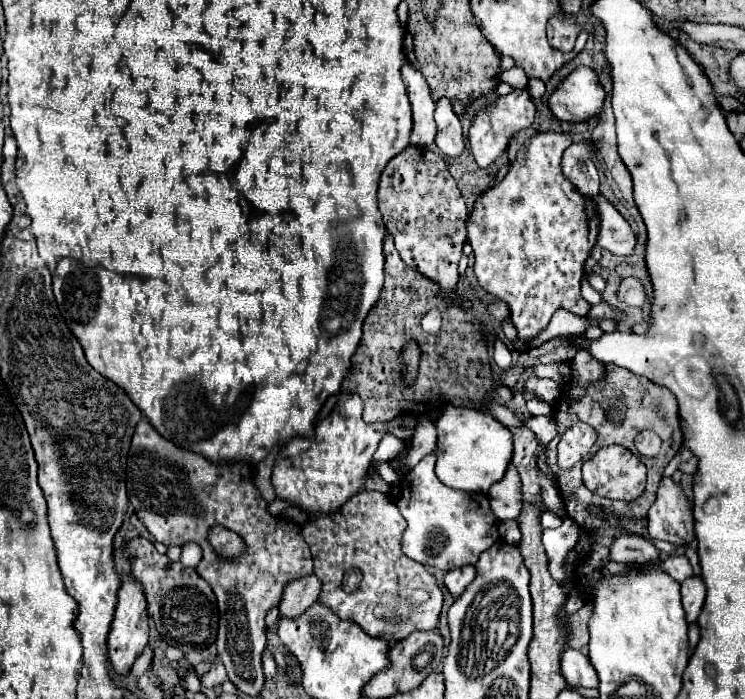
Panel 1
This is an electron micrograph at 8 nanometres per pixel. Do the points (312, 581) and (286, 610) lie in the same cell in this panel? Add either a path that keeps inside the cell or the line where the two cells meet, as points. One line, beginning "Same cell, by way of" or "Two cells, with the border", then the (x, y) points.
Same cell, by way of (305, 594), (291, 602)

